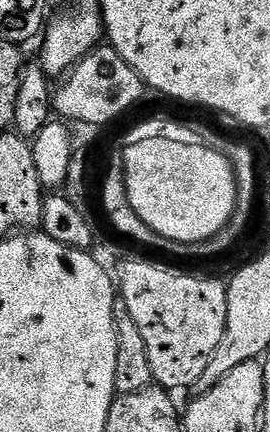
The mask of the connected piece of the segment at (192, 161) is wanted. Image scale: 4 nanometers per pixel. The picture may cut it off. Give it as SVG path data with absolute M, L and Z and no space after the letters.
M164 137L125 146L126 153L123 152L121 158L125 169L127 199L132 203L132 211L136 211L139 222L151 233L191 245L197 241L207 241L230 222L238 198L234 168L230 166L229 159L220 155L217 149L206 145L189 145L172 137Z

